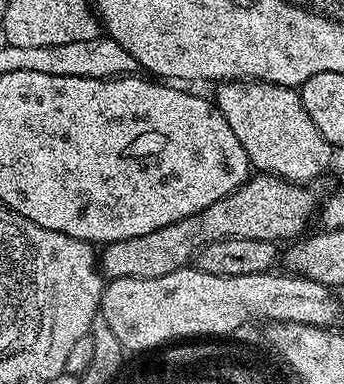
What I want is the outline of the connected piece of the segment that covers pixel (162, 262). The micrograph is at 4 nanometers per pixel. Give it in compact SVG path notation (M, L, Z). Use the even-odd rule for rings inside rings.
M259 172L248 177L247 181L242 186L238 186L229 196L217 200L217 204L209 204L209 208L205 208L193 216L185 216L185 220L177 220L177 224L165 224L165 228L145 232L145 236L133 236L133 240L117 240L106 243L98 255L97 262L102 273L108 279L169 276L169 272L182 270L205 244L211 244L213 240L240 238L241 240L269 240L276 244L283 244L288 240L298 239L308 229L308 227L306 228L307 217L310 214L312 217L316 210L317 198L315 202L315 194L311 188L284 178L278 178L276 174Z

